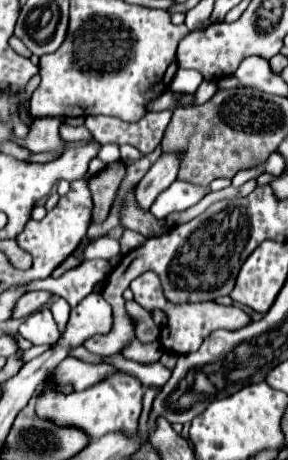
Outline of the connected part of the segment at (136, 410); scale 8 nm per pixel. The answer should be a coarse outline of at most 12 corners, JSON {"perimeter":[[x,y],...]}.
{"perimeter":[[132,375],[60,397],[46,385],[36,415],[94,441],[136,435],[142,385]]}

